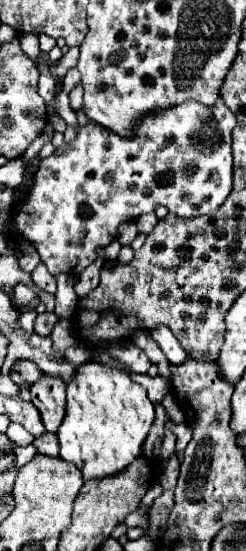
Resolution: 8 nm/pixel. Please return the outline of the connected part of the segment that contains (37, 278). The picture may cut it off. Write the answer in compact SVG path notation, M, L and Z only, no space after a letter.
M39 263L39 265L33 269L31 277L33 277L33 281L35 281L37 287L41 287L41 289L45 289L45 291L49 291L49 293L55 293L55 289L57 289L55 277L47 271L45 263Z

